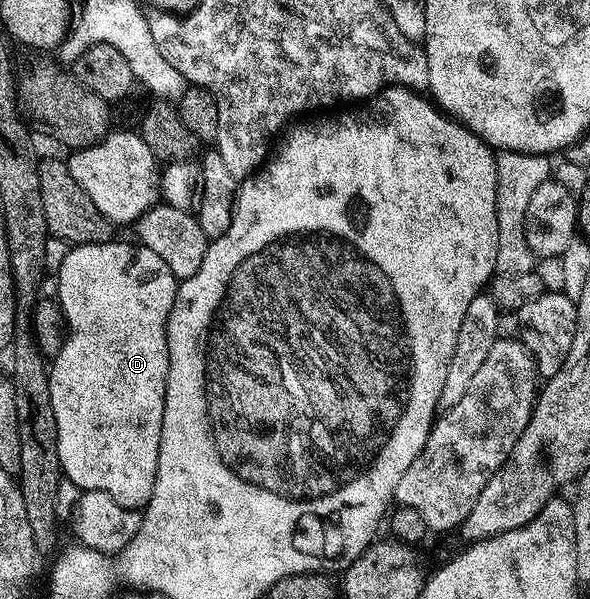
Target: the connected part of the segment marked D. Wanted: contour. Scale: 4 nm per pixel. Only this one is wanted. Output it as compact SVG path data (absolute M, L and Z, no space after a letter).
M105 242L102 244L77 244L69 247L66 258L62 263L60 263L60 267L55 273L55 276L57 275L57 294L55 293L55 295L58 297L60 309L63 310L64 316L68 320L69 333L66 338L66 342L62 346L62 350L51 361L48 369L48 385L50 386L50 406L54 406L54 422L56 423L56 429L58 430L58 458L60 459L60 470L66 477L67 483L69 485L77 484L77 489L85 492L105 492L106 494L110 494L110 498L114 498L114 502L118 502L118 506L122 506L123 508L131 508L133 510L140 510L147 506L150 502L152 491L154 490L154 482L156 481L156 471L158 470L158 446L160 445L160 439L162 438L162 414L164 413L164 403L166 402L166 382L168 381L168 367L164 365L164 360L168 356L168 315L174 306L174 298L176 297L178 281L175 274L170 270L170 266L166 266L166 262L162 262L162 258L158 258L158 254L154 254L154 250L144 247L144 245L139 242L133 242L133 244L116 243L117 242Z

